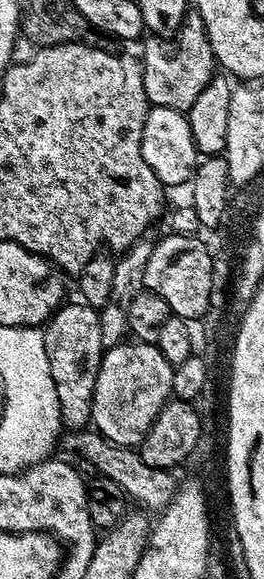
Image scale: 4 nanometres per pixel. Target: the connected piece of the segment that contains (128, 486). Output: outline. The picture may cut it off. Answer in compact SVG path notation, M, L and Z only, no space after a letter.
M85 429L65 432L61 436L60 445L61 448L63 445L68 451L76 451L80 453L90 464L94 465L94 471L97 474L112 479L114 483L119 483L121 489L125 491L129 500L132 500L133 502L135 500L138 502L135 504L141 505L149 512L155 511L156 513L165 509L167 503L174 497L174 493L178 488L178 482L175 481L175 474L173 472L170 472L167 469L149 467L148 464L143 462L141 454L137 450L134 450L129 446L112 446L102 434L98 433L97 430Z

